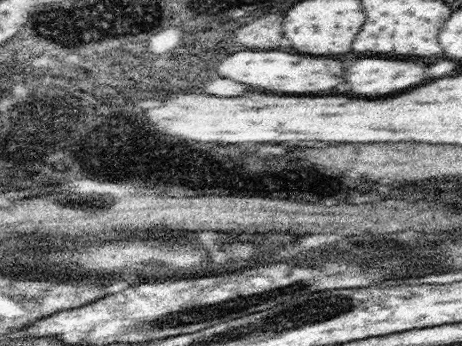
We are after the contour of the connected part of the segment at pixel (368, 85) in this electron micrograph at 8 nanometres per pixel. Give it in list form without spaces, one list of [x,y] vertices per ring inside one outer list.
[[[356,59],[344,69],[348,91],[356,97],[388,97],[422,83],[428,65],[420,59]]]

